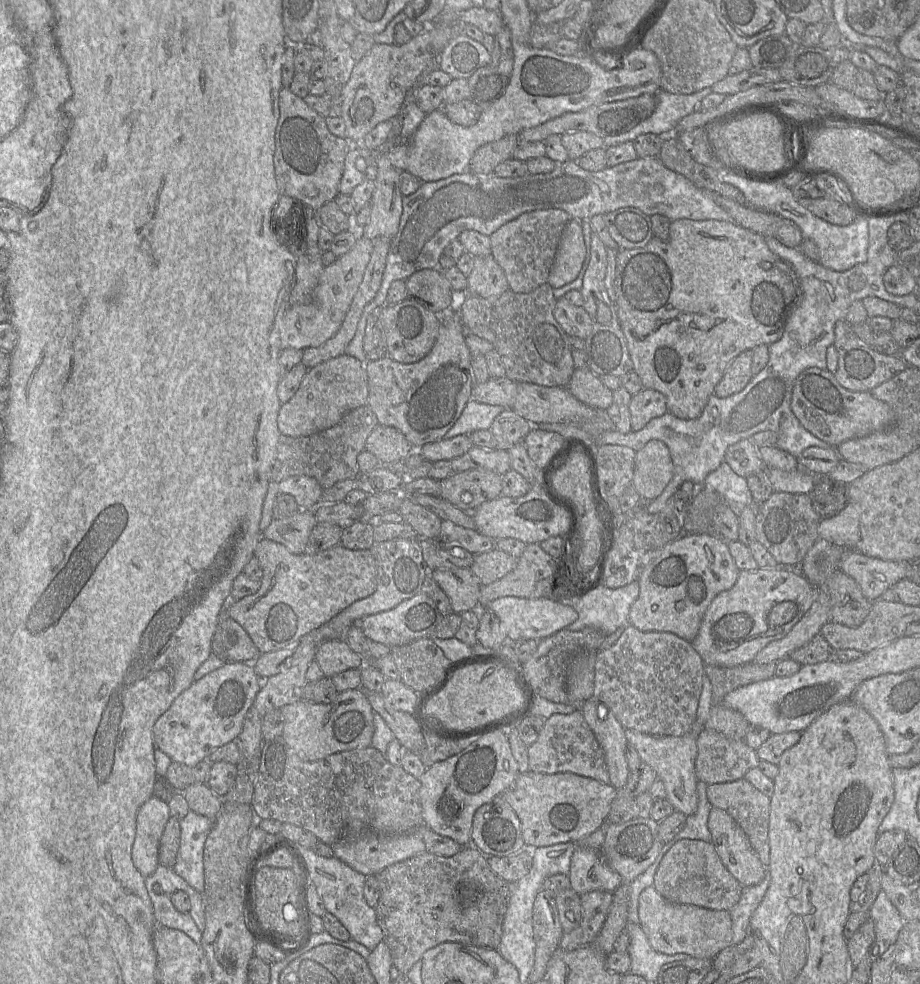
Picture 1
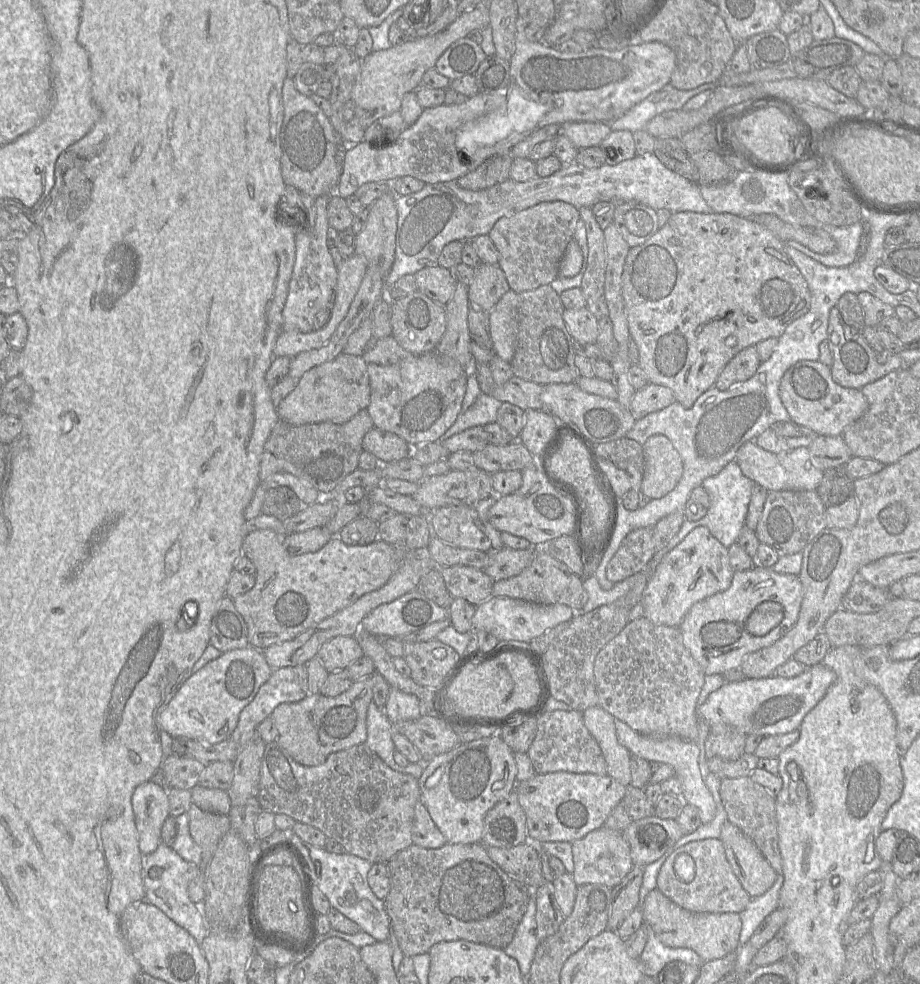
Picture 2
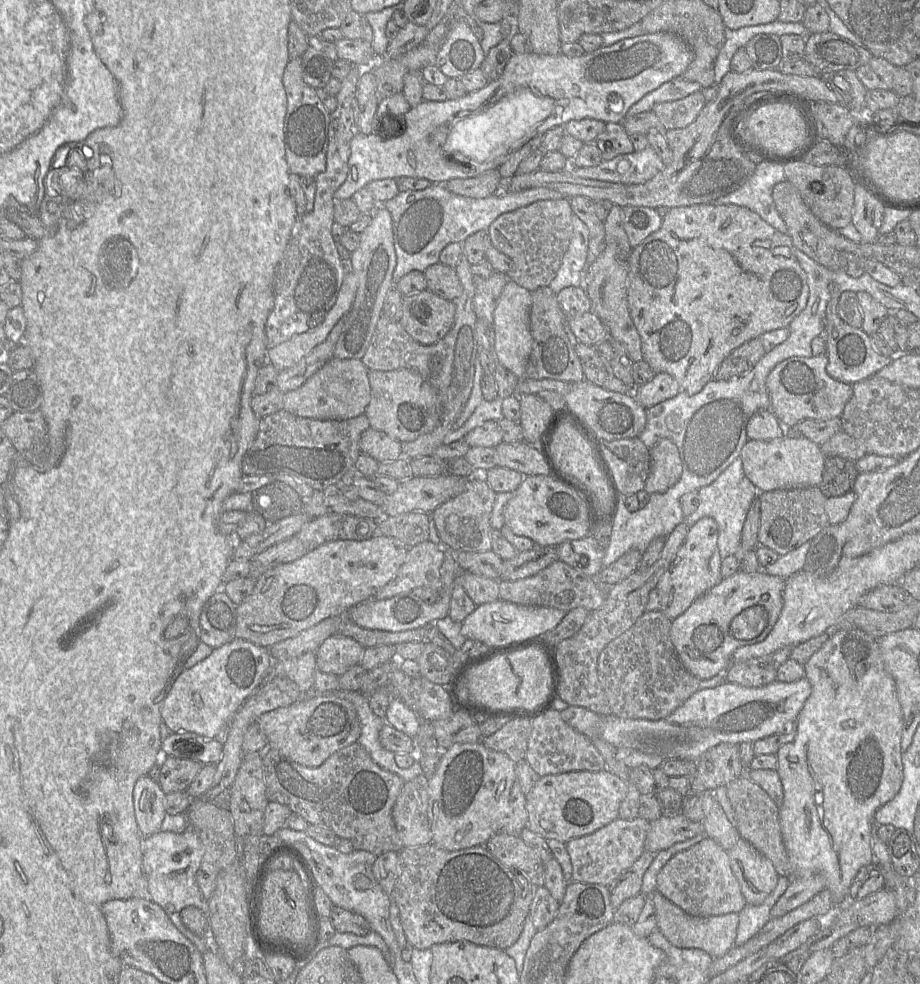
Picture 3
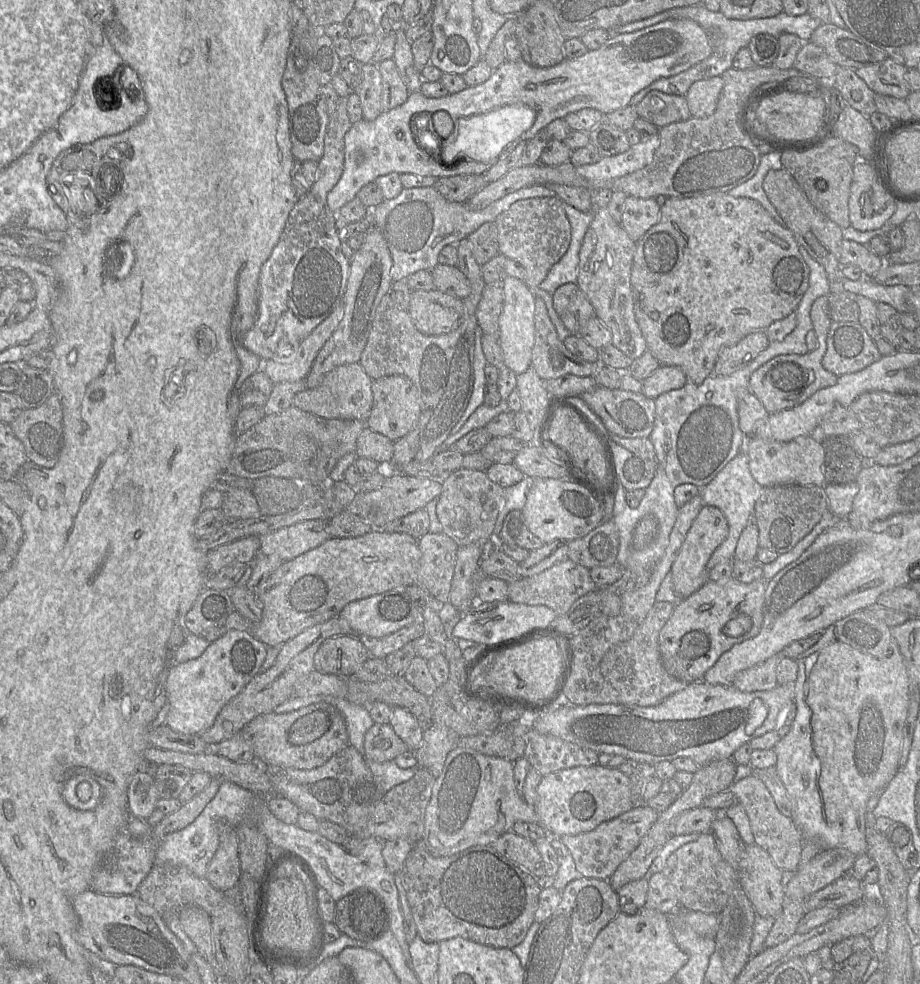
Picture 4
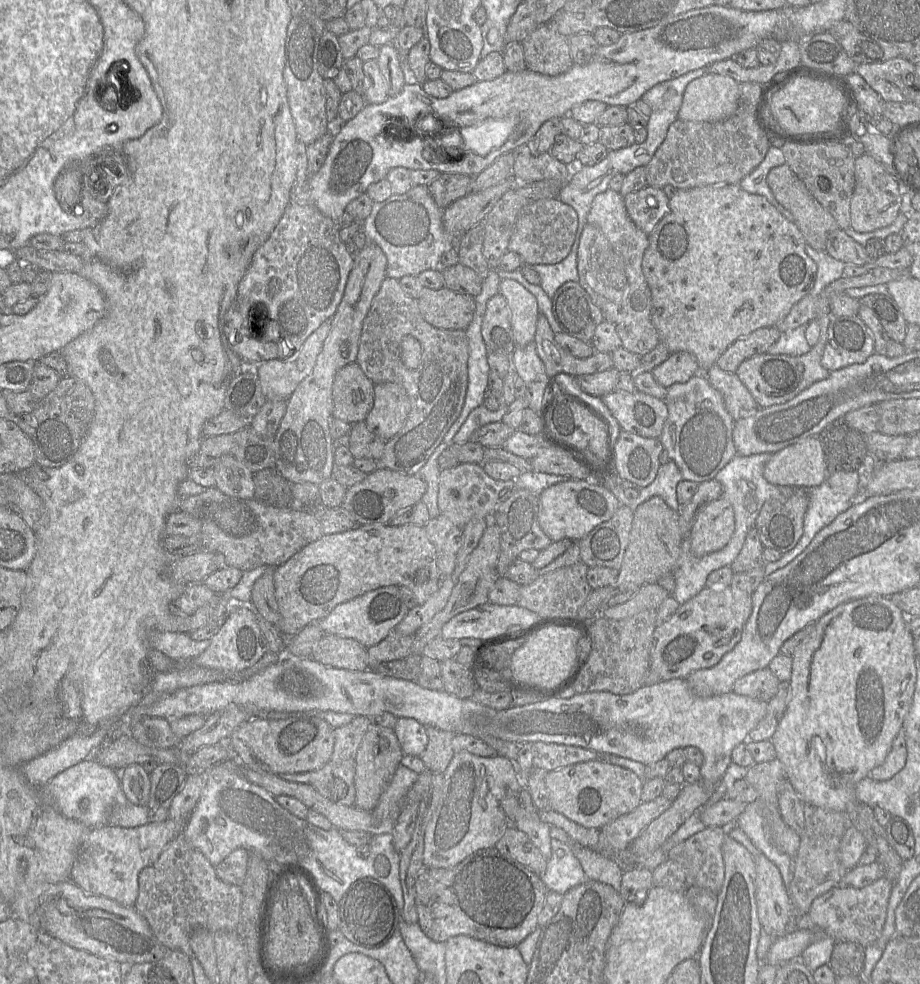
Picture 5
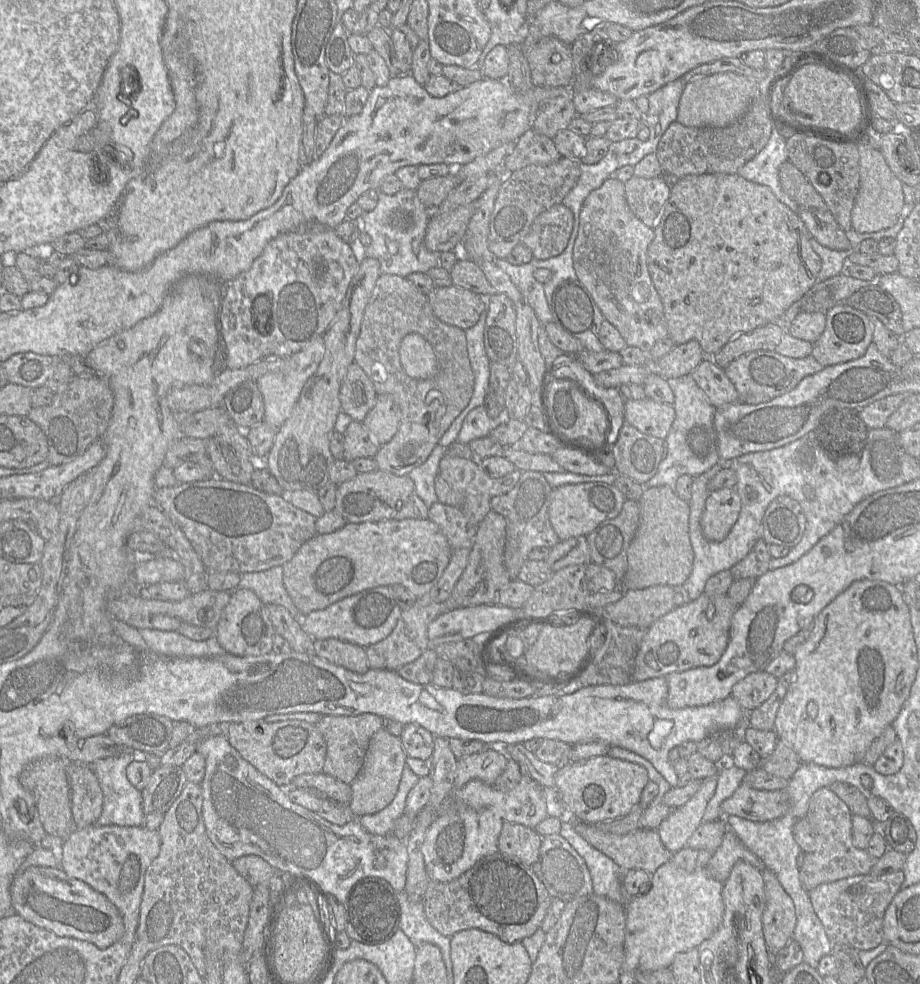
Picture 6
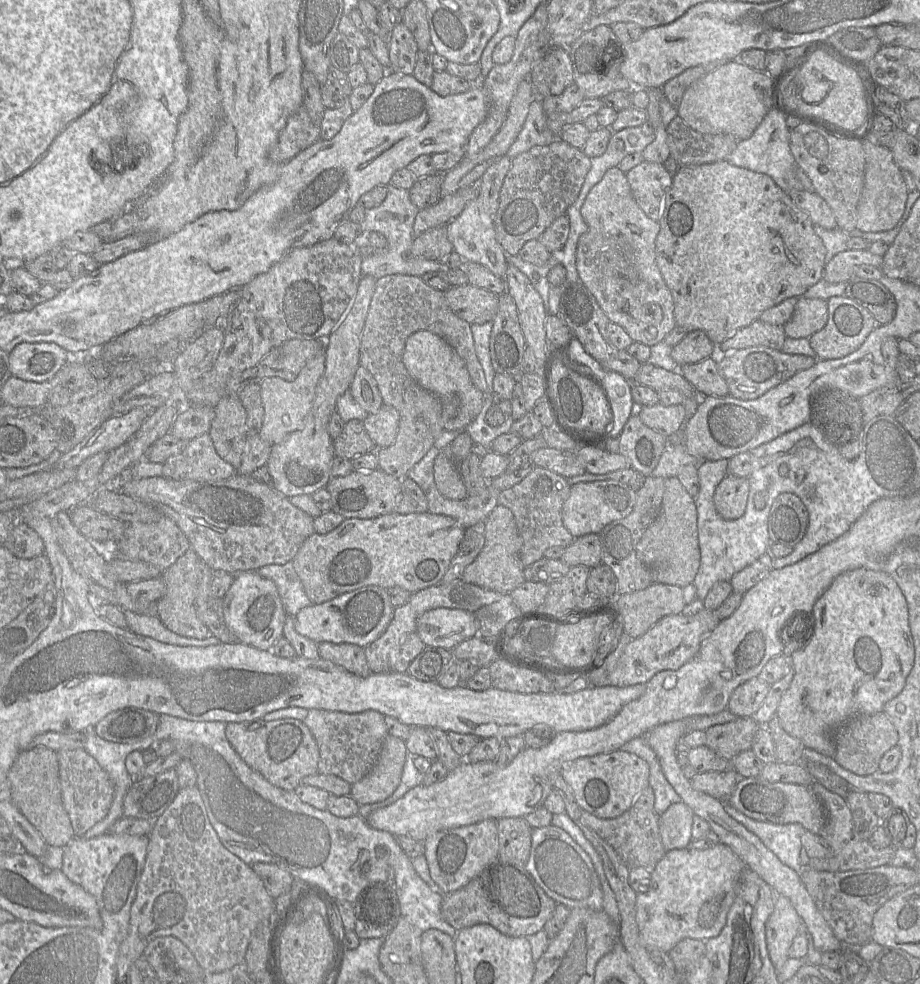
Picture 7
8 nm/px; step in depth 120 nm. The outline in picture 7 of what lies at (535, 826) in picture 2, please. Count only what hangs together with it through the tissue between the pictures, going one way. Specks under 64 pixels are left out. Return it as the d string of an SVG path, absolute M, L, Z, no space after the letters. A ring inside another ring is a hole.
M619 749L564 763L561 775L572 788L576 802L582 809L599 818L613 819L629 810L637 796L649 786L650 770L645 760Z

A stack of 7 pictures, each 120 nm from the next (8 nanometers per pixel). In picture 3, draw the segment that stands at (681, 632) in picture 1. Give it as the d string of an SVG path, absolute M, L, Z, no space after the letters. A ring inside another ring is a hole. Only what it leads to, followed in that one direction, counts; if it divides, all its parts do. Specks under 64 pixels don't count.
M711 517L699 519L689 528L688 534L678 549L675 558L662 574L656 589L660 597L660 611L670 620L684 613L700 596L718 584L722 579L718 544L718 525Z

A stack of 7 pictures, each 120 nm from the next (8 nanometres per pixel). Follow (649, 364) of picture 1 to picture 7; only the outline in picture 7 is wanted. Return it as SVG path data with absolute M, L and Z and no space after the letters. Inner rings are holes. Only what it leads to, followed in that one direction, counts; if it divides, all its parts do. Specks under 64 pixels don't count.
M728 160L681 166L673 177L671 188L666 193L665 208L659 223L660 231L656 238L656 263L673 297L676 325L683 327L687 332L704 331L716 346L719 346L734 331L758 320L766 309L785 299L801 297L823 277L827 250L822 239L816 234L815 225L808 214L798 208L789 194L784 192L770 176L732 165Z

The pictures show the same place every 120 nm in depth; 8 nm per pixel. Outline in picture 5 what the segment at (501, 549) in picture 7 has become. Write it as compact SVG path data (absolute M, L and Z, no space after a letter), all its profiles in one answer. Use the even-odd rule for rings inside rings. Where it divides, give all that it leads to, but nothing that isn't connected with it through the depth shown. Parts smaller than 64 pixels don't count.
M488 521L488 526L484 530L478 545L470 554L467 564L459 575L446 605L428 623L413 634L414 641L411 646L411 654L424 654L425 646L431 640L439 637L443 625L454 616L489 602L489 592L499 578L497 562L500 554L500 541L501 535L498 525Z

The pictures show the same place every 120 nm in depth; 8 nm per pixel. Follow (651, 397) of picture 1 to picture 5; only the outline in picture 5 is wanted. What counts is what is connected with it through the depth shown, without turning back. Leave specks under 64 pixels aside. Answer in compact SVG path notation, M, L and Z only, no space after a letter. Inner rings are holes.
M686 351L671 353L650 372L657 383L665 388L675 383L685 383L692 376L701 373L695 356Z

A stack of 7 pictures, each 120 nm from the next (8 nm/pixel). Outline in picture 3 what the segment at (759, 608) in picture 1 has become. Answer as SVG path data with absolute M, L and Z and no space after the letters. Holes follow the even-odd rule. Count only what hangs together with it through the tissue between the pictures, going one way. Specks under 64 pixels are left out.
M762 569L757 572L745 573L737 571L728 578L723 578L718 584L697 598L689 608L672 621L670 639L684 667L701 680L710 679L718 674L724 674L732 663L734 651L742 646L759 643L769 635L777 622L783 607L783 590L786 579L765 573ZM760 605L768 613L768 622L762 633L750 640L739 640L731 633L730 623L742 611Z

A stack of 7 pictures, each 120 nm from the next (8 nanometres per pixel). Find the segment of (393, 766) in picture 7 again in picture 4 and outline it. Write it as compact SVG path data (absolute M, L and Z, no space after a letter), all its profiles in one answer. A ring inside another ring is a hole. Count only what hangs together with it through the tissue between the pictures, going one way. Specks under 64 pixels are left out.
M374 723L365 734L365 761L382 763L395 760L407 750L406 744L396 735L390 724Z

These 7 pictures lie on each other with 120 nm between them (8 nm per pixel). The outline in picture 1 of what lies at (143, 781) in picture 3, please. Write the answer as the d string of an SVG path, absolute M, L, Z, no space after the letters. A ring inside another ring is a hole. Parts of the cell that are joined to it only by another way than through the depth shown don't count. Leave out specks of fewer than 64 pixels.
M154 795L137 812L132 861L144 878L159 866L160 839L169 818L169 805Z

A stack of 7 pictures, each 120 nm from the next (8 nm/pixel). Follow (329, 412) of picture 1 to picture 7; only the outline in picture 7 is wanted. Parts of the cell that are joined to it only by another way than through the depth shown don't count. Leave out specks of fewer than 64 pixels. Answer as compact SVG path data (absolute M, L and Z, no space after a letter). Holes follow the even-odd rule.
M362 366L357 368L349 386L349 391L355 401L368 414L377 412L383 405L382 397L374 377Z

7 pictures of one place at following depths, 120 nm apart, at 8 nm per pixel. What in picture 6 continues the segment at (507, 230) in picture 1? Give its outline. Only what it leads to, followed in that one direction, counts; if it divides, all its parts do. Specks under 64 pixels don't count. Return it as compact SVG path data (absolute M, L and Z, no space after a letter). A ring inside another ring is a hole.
M563 203L553 205L534 220L521 244L531 250L535 259L556 257L566 249L573 226L573 212Z

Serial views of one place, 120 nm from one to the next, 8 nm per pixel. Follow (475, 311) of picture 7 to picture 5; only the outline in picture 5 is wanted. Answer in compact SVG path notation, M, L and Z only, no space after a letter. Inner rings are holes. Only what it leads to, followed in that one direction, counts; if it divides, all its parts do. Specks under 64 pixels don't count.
M423 287L417 302L423 319L440 329L465 330L475 312L474 297L446 287L439 290Z

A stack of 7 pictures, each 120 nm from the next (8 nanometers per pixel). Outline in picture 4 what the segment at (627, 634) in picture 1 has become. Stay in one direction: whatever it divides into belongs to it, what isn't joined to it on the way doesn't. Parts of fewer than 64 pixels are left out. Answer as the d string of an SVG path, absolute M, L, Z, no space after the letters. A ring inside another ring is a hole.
M667 601L655 602L633 636L611 647L603 656L600 662L600 671L619 693L619 704L641 707L655 706L674 693L685 689L689 684L673 677L666 671L659 651L659 633L672 615L674 608L675 604Z

